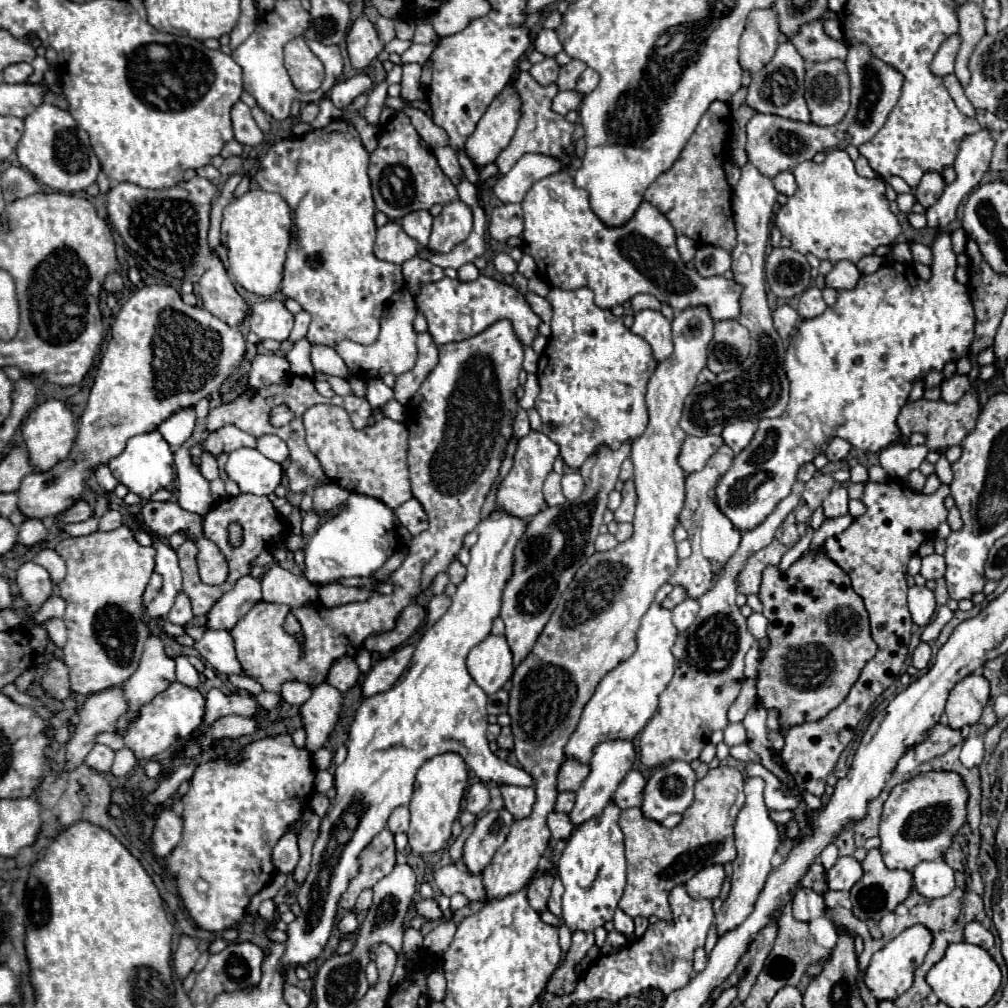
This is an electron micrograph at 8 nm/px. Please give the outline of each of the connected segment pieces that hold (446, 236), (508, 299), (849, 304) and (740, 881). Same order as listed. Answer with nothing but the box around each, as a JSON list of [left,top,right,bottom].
[[428,201,472,253],[416,275,540,345],[716,233,974,529],[714,777,780,937]]

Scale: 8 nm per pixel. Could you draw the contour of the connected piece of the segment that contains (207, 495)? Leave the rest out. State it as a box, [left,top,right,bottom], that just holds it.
[174,445,214,515]

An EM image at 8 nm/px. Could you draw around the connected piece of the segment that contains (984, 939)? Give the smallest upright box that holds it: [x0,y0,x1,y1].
[964,921,994,951]

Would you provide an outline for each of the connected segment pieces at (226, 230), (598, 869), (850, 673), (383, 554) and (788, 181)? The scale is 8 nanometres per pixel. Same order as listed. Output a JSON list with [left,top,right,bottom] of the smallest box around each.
[[222,189,290,297],[558,799,626,931],[758,553,878,727],[304,493,398,585],[774,171,796,195]]

